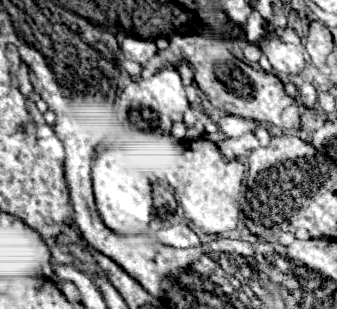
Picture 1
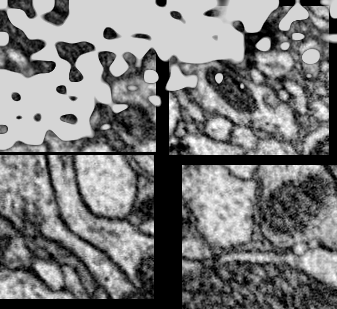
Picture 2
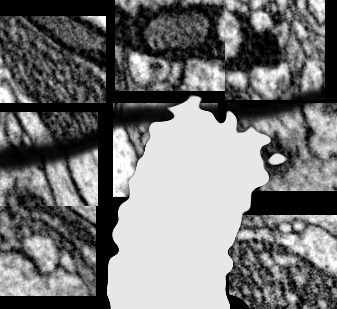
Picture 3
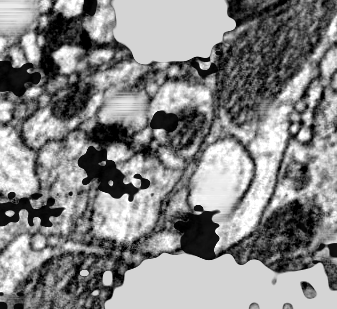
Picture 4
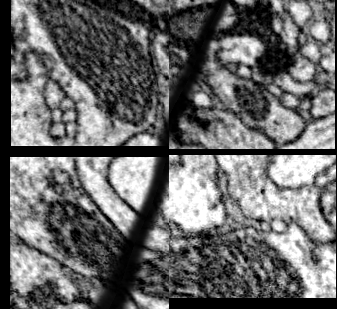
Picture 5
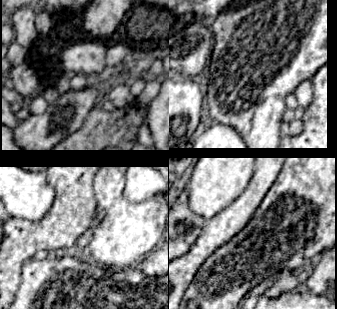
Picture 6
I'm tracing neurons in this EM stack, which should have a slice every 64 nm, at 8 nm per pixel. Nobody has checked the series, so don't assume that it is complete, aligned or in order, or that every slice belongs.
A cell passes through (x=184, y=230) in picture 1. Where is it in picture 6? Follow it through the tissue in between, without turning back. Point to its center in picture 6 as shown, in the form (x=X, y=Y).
(x=160, y=262)

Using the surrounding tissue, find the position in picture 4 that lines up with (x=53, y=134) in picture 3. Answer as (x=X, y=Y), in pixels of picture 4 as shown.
(x=273, y=98)

